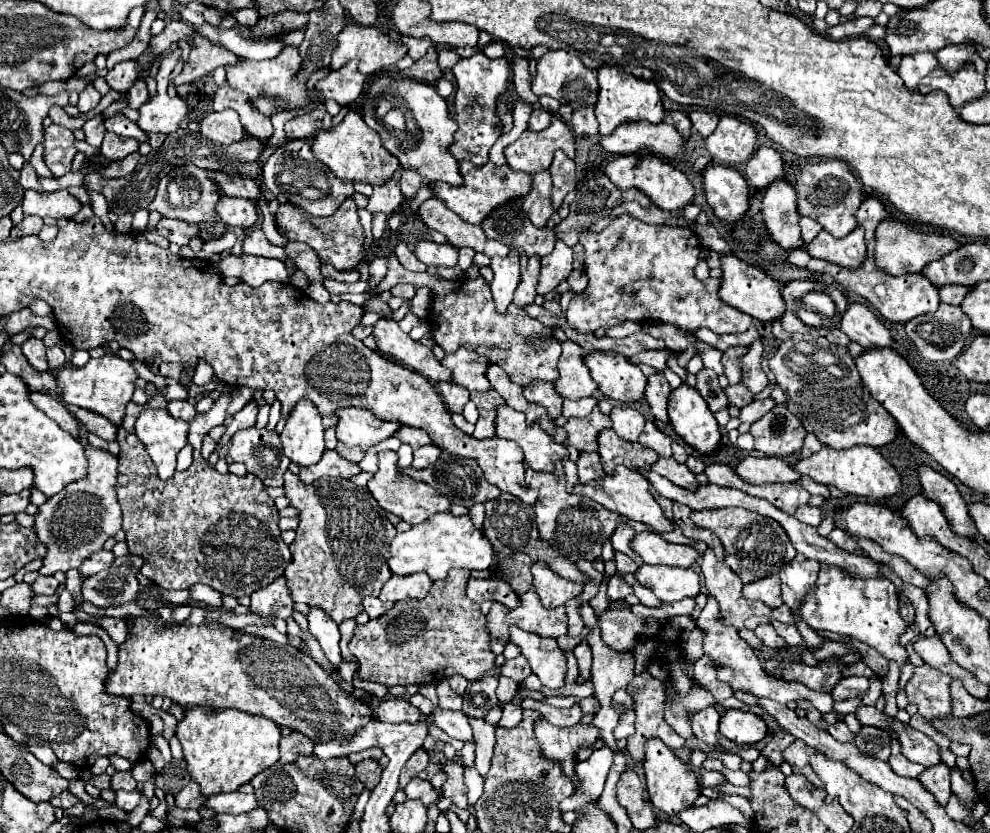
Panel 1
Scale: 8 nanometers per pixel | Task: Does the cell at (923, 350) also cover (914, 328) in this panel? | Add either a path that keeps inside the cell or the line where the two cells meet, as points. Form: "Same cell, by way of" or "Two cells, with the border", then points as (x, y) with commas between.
Same cell, by way of (917, 339)

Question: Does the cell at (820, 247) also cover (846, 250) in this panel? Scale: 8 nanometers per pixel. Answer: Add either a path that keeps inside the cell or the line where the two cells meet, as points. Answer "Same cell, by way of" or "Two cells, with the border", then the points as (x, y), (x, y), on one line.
Same cell, by way of (833, 248)

